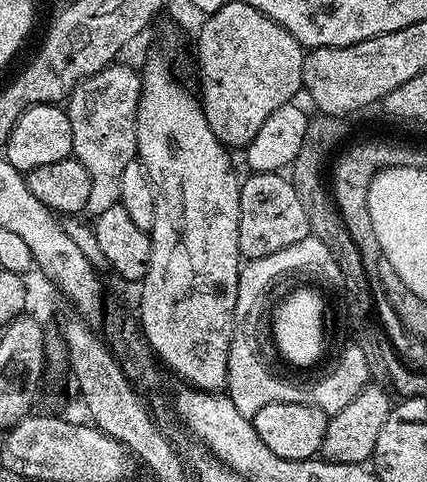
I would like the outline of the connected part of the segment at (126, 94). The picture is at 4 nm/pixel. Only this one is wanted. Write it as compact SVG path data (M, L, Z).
M123 62L109 64L96 74L85 76L70 92L64 107L68 114L68 122L72 122L72 153L73 159L88 170L88 178L92 178L92 187L88 193L88 206L86 212L91 217L100 215L104 210L120 203L120 182L126 180L124 169L128 162L132 162L138 155L138 143L136 142L136 110L140 102L140 90L142 89L142 77L139 69L129 68Z

